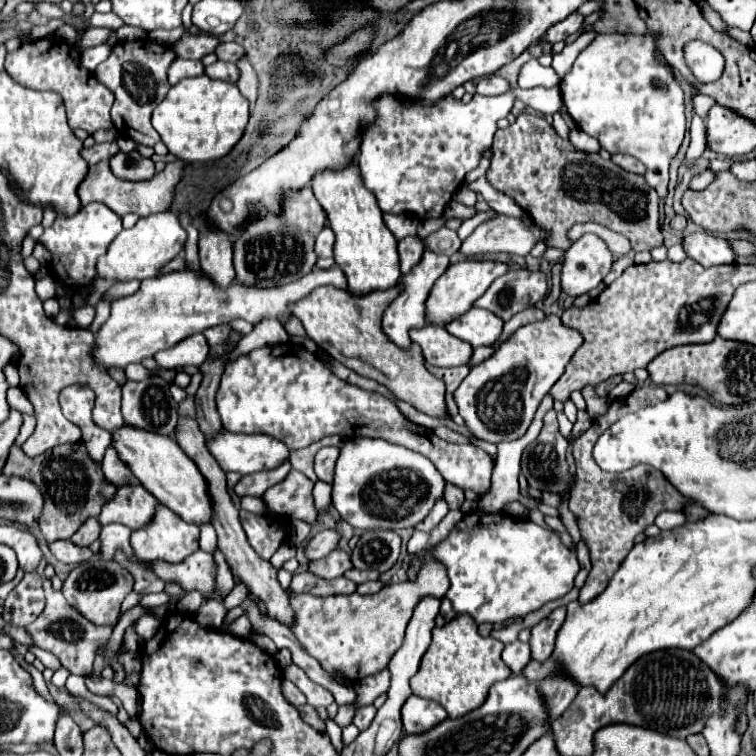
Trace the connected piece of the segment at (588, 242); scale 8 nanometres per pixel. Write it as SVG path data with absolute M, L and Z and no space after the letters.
M586 233L564 253L560 289L568 297L580 297L598 287L612 267L612 253L606 243Z

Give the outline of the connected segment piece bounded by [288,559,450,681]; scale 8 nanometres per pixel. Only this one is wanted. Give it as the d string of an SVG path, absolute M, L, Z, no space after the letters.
M426 559L424 569L418 573L416 581L384 585L382 591L374 595L332 595L314 597L308 593L294 593L288 589L290 603L296 611L296 623L292 627L304 649L318 659L330 675L344 673L350 681L360 681L364 677L382 671L390 657L398 651L404 639L404 629L410 621L412 609L422 595L436 595L442 599L450 587L446 579L446 567Z

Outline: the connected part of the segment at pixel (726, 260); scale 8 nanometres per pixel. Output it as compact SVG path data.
M704 231L686 235L682 241L682 247L690 259L698 261L704 267L734 263L734 251L730 243L722 237L716 237Z

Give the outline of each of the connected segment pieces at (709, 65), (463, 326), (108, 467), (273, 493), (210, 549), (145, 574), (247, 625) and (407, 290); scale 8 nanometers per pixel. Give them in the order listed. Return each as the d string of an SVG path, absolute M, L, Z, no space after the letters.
M690 41L684 51L686 51L686 65L700 83L716 81L722 75L724 59L714 47L700 41Z
M472 307L458 319L450 321L446 325L446 331L458 339L470 343L472 347L480 347L480 345L492 345L500 337L502 325L504 325L504 321L500 317L496 317L492 311Z
M110 445L106 449L106 455L104 455L104 461L102 461L102 471L106 475L106 481L116 485L116 487L122 487L122 485L138 485L140 481L130 473L130 469L118 459L114 447Z
M292 469L284 481L266 489L262 499L278 515L284 515L288 519L300 519L314 527L318 521L318 511L314 507L312 487L314 483L304 473Z
M206 523L206 527L200 527L200 549L206 553L214 553L218 549L216 545L216 529L212 527L212 523Z
M118 551L118 555L114 555L112 559L114 563L120 563L122 567L126 567L126 571L130 571L130 575L134 577L134 591L140 595L148 595L148 593L160 593L164 589L162 579L158 579L158 575L154 575L154 571L150 571L150 567L146 567L144 563L130 563L130 559L126 559L126 555L122 555L122 551Z
M242 615L242 617L238 617L238 619L234 619L234 621L230 621L228 625L226 625L226 631L228 633L232 633L232 635L236 635L236 637L250 637L250 633L252 633L252 623L250 623L250 619L248 619L248 615Z
M424 251L424 257L422 257L422 261L414 267L414 271L410 271L408 275L404 275L404 277L400 279L404 291L402 291L402 295L400 295L396 301L390 303L390 307L384 311L384 317L382 317L382 331L384 331L384 335L386 335L392 343L396 343L400 349L410 349L412 341L410 341L408 331L410 331L412 327L422 327L422 325L426 325L426 305L424 305L424 303L426 303L426 299L428 299L428 295L430 295L432 285L434 285L436 279L446 271L448 265L450 265L450 259L448 259L446 255L436 255L436 253L432 253L432 251Z

